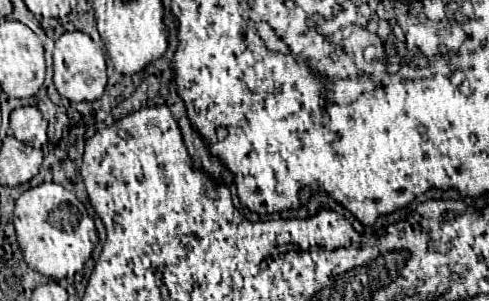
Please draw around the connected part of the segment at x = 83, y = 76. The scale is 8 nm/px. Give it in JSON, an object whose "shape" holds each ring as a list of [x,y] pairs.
{"shape":[[[66,32],[54,46],[54,86],[70,102],[96,102],[106,90],[106,60],[100,46],[84,32]]]}

